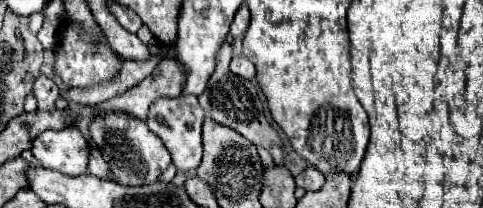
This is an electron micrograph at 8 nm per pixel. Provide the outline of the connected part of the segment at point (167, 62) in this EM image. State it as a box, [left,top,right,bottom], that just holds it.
[92,59,184,121]

